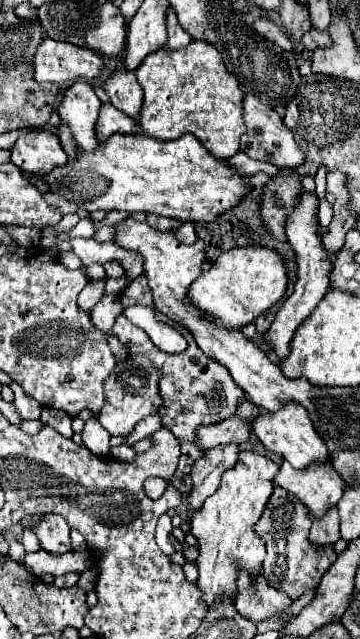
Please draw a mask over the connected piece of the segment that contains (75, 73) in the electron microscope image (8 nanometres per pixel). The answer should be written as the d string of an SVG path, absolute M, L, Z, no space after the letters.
M44 38L34 56L34 74L36 82L74 82L74 80L92 80L104 68L100 56L88 48L74 46L70 42L56 42Z

